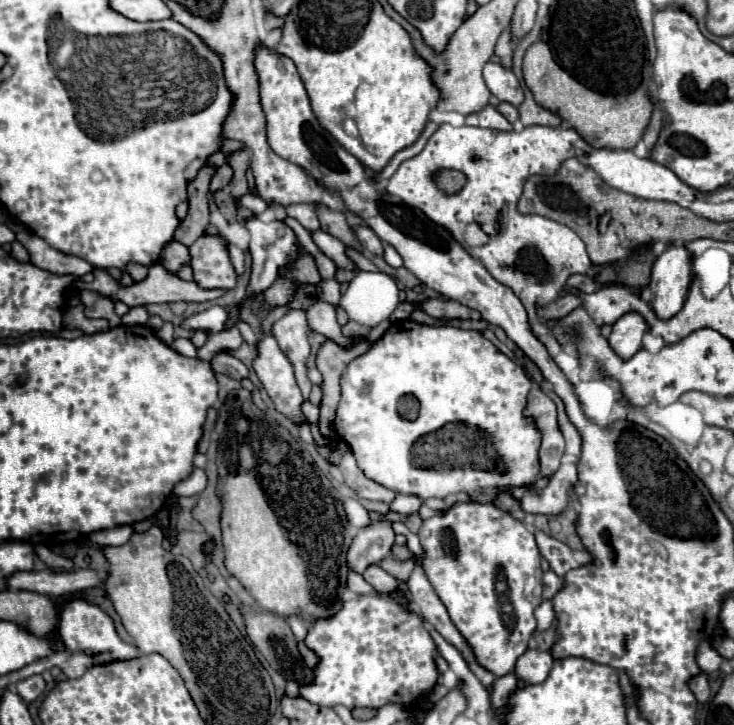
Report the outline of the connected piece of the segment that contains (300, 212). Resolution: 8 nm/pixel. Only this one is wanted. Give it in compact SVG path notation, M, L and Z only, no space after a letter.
M292 203L292 205L286 205L286 213L288 213L290 217L298 219L308 231L316 231L316 229L320 227L314 207L308 205L308 203Z

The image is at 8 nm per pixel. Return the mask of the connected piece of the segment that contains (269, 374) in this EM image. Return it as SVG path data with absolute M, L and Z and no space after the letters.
M266 335L266 337L258 343L258 355L256 355L256 359L254 359L254 371L256 371L256 375L258 375L260 383L262 383L262 387L266 389L270 401L274 403L276 411L282 413L282 415L286 415L286 417L298 427L300 439L302 439L304 443L312 443L310 423L308 423L308 419L304 417L304 413L302 413L302 409L300 409L302 403L304 403L304 397L302 397L302 393L300 393L300 389L298 389L298 383L296 383L296 379L294 379L294 367L292 367L292 363L288 361L288 357L280 351L278 343L274 343L274 339L270 339L270 335Z

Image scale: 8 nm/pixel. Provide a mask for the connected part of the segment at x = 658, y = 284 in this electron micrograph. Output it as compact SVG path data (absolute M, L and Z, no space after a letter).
M668 245L652 265L652 309L658 319L672 319L684 305L692 283L692 257L682 245Z

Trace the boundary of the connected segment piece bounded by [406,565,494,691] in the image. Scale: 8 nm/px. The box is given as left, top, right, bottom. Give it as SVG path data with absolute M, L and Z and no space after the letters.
M420 565L414 567L414 571L410 573L410 579L406 581L406 585L408 585L408 591L412 591L410 597L412 597L412 603L414 603L414 607L418 609L418 613L422 613L424 619L426 619L428 623L432 623L434 629L436 629L448 643L452 643L454 647L458 647L458 651L460 651L460 653L464 655L464 659L468 661L472 673L474 673L474 675L478 677L478 681L490 691L492 685L494 685L494 675L490 675L486 669L482 669L482 667L476 665L468 643L464 641L464 637L460 635L460 631L458 631L458 629L454 627L454 623L450 621L450 615L448 615L446 607L442 605L442 601L440 601L438 595L434 593L434 589L432 589L430 581L426 579L426 573L422 571Z

